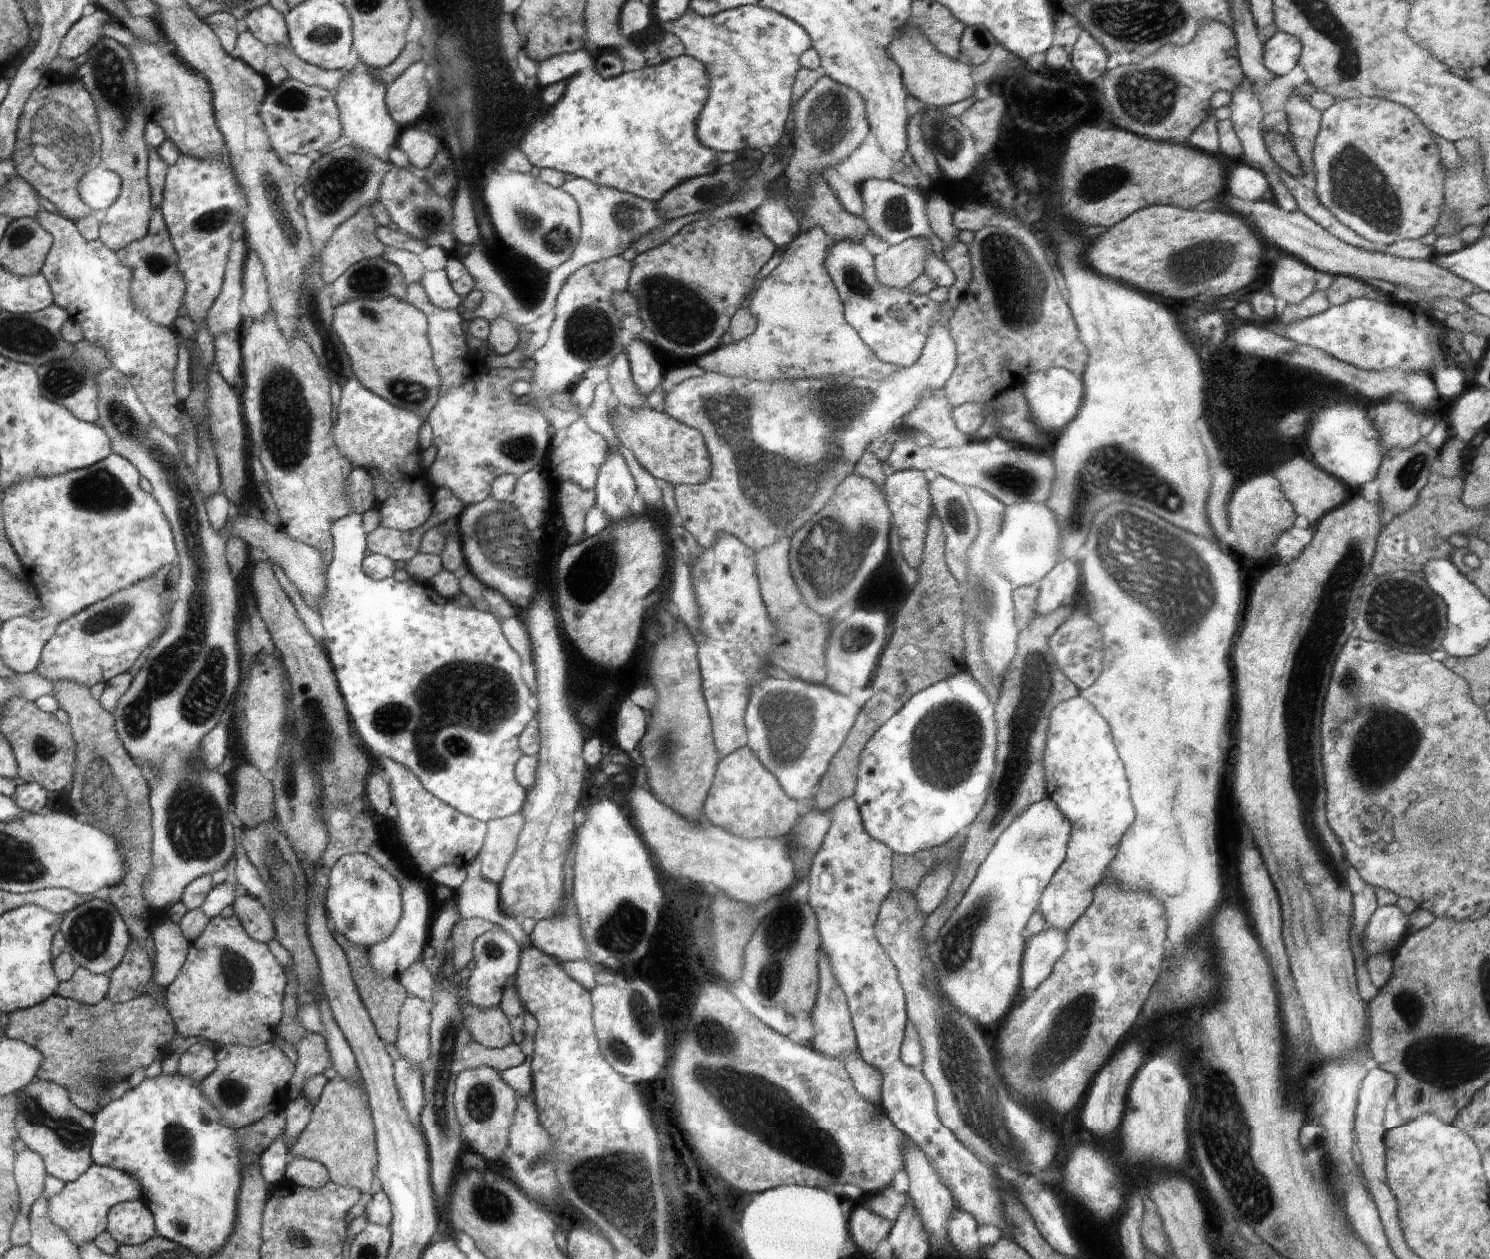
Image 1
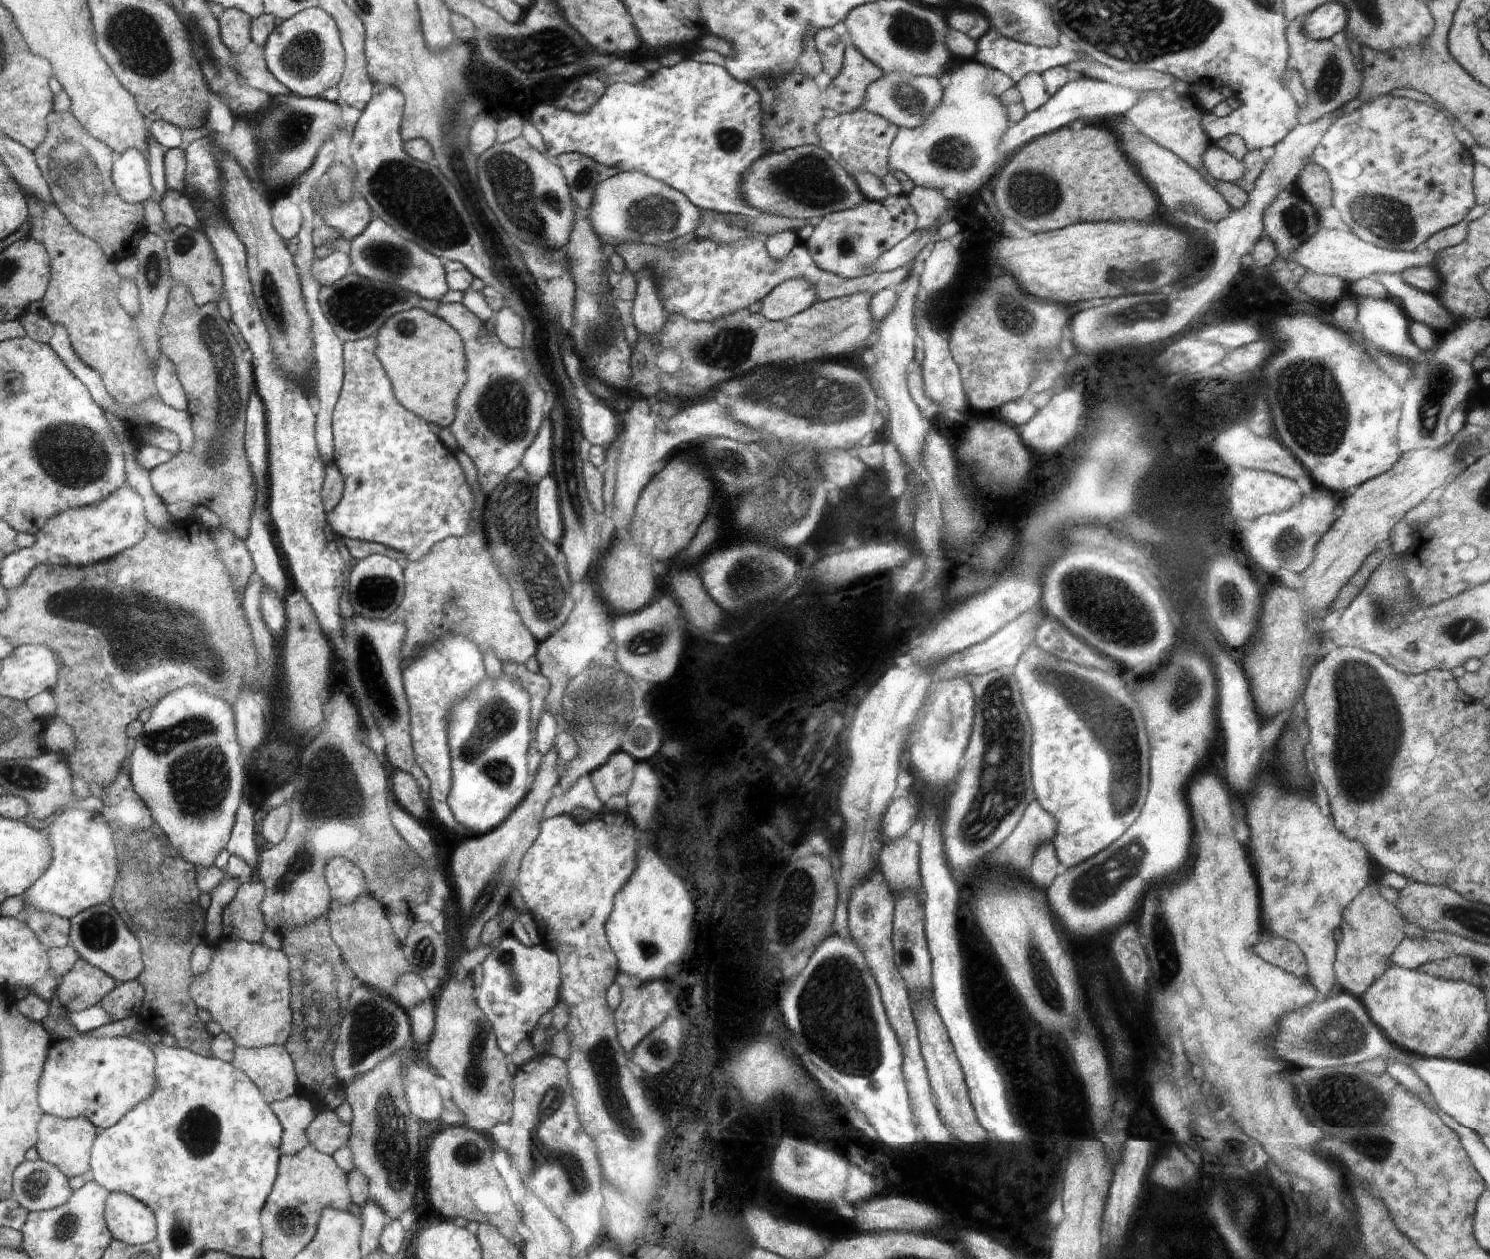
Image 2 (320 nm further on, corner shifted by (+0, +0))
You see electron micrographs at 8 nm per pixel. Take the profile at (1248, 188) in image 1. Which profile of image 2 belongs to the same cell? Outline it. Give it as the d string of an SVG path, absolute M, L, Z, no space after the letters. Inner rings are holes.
M1210 142L1202 155L1203 165L1212 178L1234 183L1243 175L1243 161L1227 153L1216 142Z

